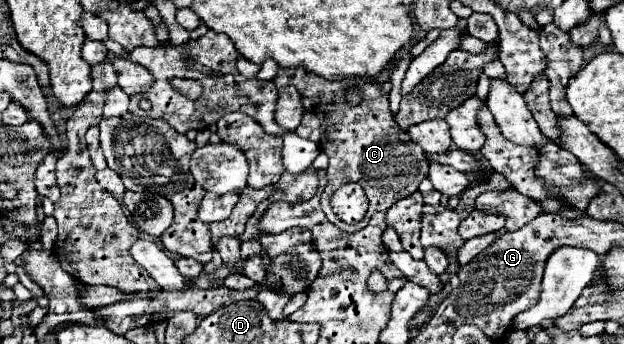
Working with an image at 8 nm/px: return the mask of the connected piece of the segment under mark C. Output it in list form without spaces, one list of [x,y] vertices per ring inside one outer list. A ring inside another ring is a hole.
[[[279,69],[279,75],[273,79],[275,87],[285,87],[285,83],[293,83],[297,87],[297,91],[303,97],[309,97],[313,101],[315,113],[321,119],[321,149],[327,153],[329,157],[329,169],[327,169],[327,187],[321,195],[321,207],[325,211],[327,217],[331,217],[331,205],[329,199],[331,195],[345,183],[359,183],[361,187],[365,187],[365,193],[369,197],[369,213],[377,213],[377,211],[387,211],[395,201],[411,195],[417,191],[419,183],[427,177],[427,169],[429,169],[429,161],[425,151],[415,145],[405,131],[399,129],[399,125],[393,119],[391,109],[387,109],[387,121],[383,121],[383,117],[355,117],[355,113],[351,113],[351,109],[359,109],[359,105],[349,105],[345,101],[345,93],[347,87],[351,87],[353,83],[349,83],[353,79],[347,81],[323,81],[321,77],[315,77],[313,73],[307,73],[305,69]]]

